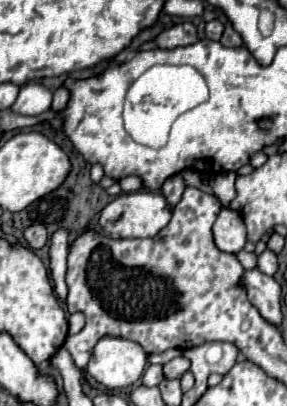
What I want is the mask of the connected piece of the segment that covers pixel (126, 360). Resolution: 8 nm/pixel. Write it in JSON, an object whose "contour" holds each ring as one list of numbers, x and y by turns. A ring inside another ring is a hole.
{"contour":[[102,338,92,352,86,372,106,388,116,390,132,386,142,376,146,360,148,356,140,344,122,338]]}

